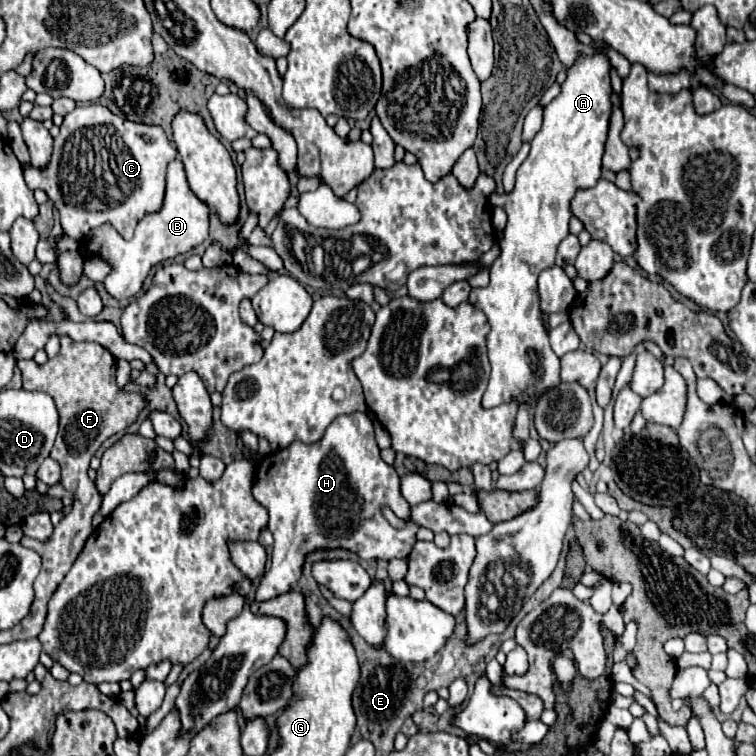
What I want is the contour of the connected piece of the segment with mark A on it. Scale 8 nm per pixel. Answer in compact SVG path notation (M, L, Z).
M592 47L592 55L578 55L574 65L566 69L568 77L562 83L562 91L558 97L554 97L544 107L544 121L542 129L536 133L536 137L530 143L530 153L526 161L516 171L516 185L510 193L504 195L492 194L489 199L491 206L502 207L508 215L508 223L504 229L504 237L500 239L500 257L490 267L490 283L486 287L476 287L470 291L468 301L480 309L488 323L490 333L486 335L486 347L488 347L488 359L492 365L490 383L484 393L482 405L486 409L496 407L500 403L510 401L516 397L518 401L526 399L538 399L542 391L556 387L560 383L558 379L558 367L560 359L554 355L548 343L548 331L540 321L538 311L538 287L536 279L542 269L554 265L554 255L558 249L558 243L568 237L568 221L572 217L570 213L570 199L574 197L574 191L578 187L594 187L600 179L602 171L602 155L604 155L604 143L608 137L608 121L612 113L612 85L610 85L610 61L604 47Z

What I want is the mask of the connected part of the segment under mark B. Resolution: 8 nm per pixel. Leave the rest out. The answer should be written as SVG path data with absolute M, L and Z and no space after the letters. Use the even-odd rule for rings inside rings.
M174 159L168 165L168 173L166 173L166 197L164 197L162 209L158 213L146 215L136 225L134 237L130 241L122 239L110 223L104 223L102 227L94 227L90 231L82 247L86 251L86 259L100 257L112 267L112 271L102 281L104 289L114 299L130 299L136 293L140 293L144 279L148 277L152 267L156 267L158 263L166 259L174 259L176 255L188 253L190 249L198 247L208 237L208 213L210 211L206 203L202 203L188 187L182 161Z

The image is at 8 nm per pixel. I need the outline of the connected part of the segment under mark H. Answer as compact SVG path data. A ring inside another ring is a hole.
M356 411L350 415L340 415L330 423L318 443L292 443L290 447L264 457L262 463L256 467L256 483L252 487L252 493L254 499L268 509L268 529L274 535L272 563L258 583L254 597L256 601L268 601L282 593L288 593L292 585L300 579L304 557L320 547L344 547L358 553L362 559L390 561L394 557L406 557L416 543L414 523L408 523L408 527L404 529L394 529L380 513L380 509L388 505L398 517L408 517L406 511L410 511L410 505L400 493L400 477L396 469L384 463L380 457L380 449L374 439L374 427L366 413Z

